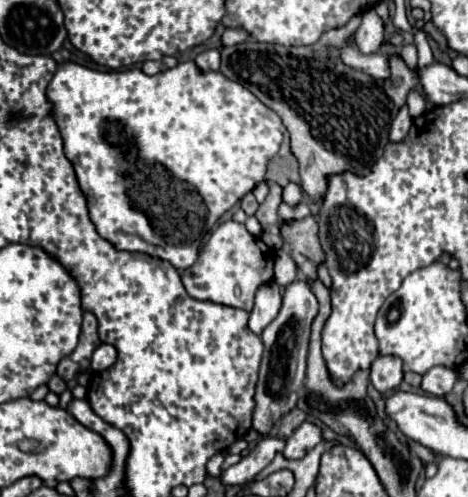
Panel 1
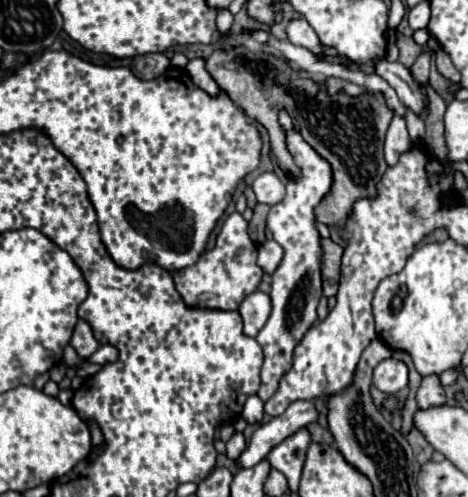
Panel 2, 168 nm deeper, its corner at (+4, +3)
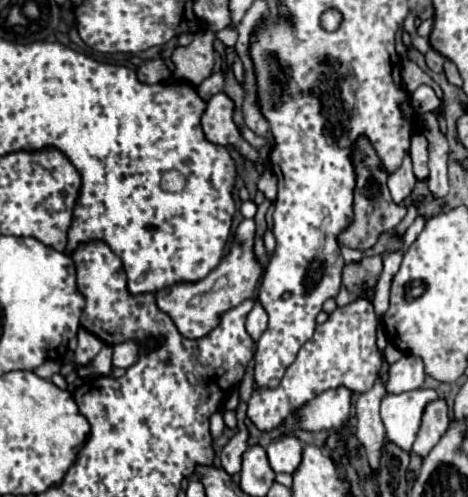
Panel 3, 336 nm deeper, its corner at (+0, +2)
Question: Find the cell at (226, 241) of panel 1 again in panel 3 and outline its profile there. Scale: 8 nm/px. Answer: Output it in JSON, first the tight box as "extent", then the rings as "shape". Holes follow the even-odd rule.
{"extent":[155,219,261,339],"shape":[[[245,219],[235,231],[235,245],[223,257],[223,261],[219,263],[219,267],[215,271],[211,271],[205,279],[201,279],[197,283],[179,283],[179,285],[173,285],[173,287],[167,287],[167,289],[161,289],[155,293],[157,307],[173,319],[177,331],[183,337],[187,337],[187,339],[205,337],[211,329],[215,329],[219,325],[221,315],[225,311],[229,311],[229,309],[237,307],[239,303],[243,303],[245,299],[253,297],[253,291],[261,277],[261,265],[257,263],[257,259],[253,255],[253,237],[255,237],[255,221]]]}

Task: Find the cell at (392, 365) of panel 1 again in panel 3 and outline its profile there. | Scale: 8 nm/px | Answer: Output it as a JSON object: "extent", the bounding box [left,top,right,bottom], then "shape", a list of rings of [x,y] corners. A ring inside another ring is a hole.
{"extent":[389,355,425,393],"shape":[[[403,355],[397,363],[389,365],[389,393],[405,393],[413,389],[421,389],[425,383],[425,365],[419,357]]]}

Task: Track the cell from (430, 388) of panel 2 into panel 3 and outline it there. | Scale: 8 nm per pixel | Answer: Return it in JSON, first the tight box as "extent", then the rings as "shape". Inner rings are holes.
{"extent":[411,399,449,457],"shape":[[[437,399],[437,401],[429,403],[423,413],[421,431],[419,431],[411,451],[417,457],[427,457],[427,453],[437,445],[437,441],[443,435],[443,431],[447,429],[447,425],[449,425],[449,413],[447,413],[445,401]]]}

